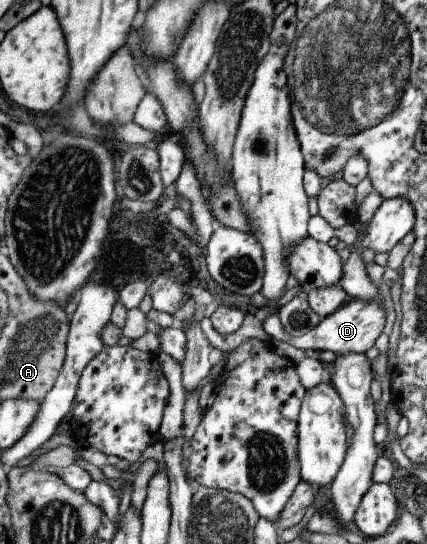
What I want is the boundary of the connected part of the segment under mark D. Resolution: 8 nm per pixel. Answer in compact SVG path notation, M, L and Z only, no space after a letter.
M350 298L335 312L320 319L315 328L307 331L303 336L290 336L287 341L281 341L303 350L331 350L336 355L346 355L350 352L365 353L374 346L377 338L381 336L385 318L385 309L377 299L366 301Z

